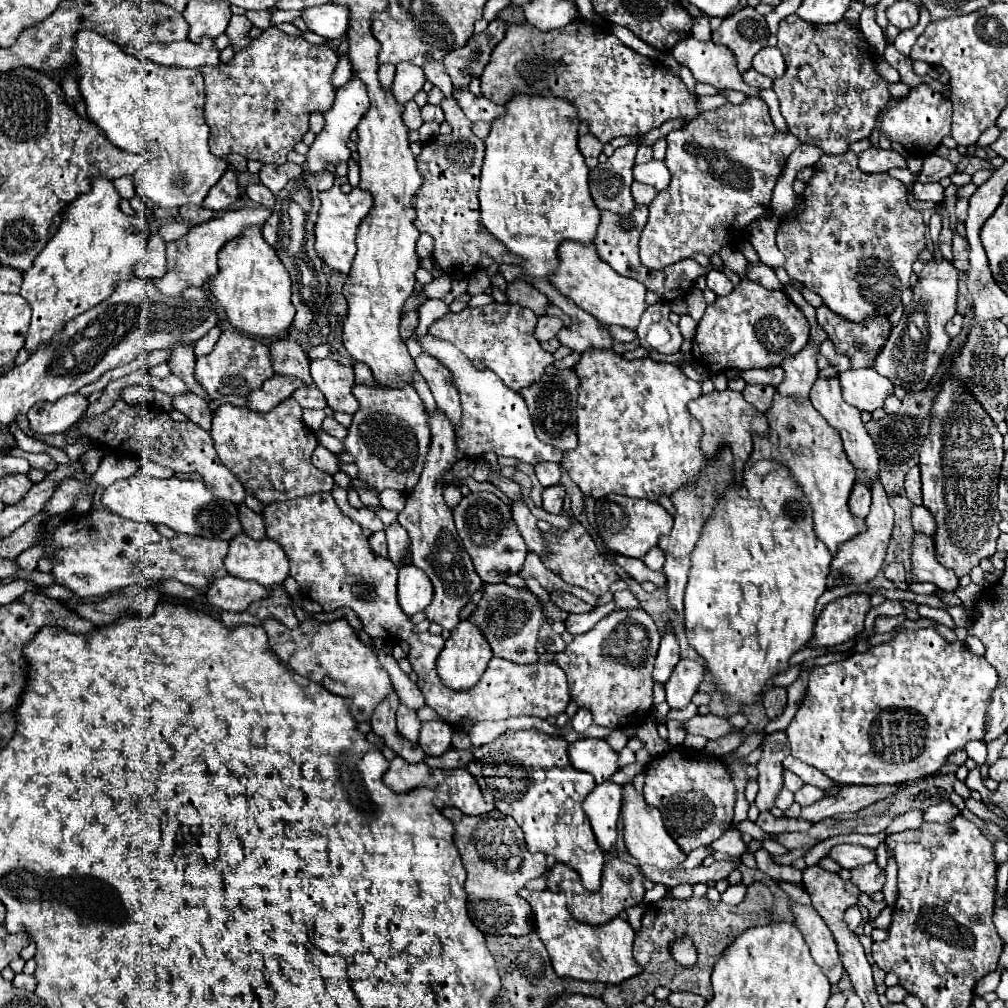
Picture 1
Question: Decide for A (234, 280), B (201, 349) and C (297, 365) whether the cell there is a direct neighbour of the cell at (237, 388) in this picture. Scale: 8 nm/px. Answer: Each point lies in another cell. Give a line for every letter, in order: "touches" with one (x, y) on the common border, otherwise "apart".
A: touches (246, 334)
B: touches (212, 349)
C: touches (270, 359)

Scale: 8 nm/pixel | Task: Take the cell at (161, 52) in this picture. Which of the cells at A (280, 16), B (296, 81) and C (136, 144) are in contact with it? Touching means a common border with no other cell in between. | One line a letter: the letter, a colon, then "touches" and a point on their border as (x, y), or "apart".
A: apart
B: touches (210, 66)
C: touches (163, 64)

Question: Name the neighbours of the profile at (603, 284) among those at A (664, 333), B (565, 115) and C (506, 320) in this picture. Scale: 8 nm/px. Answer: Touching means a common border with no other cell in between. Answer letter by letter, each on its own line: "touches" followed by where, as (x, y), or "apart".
A: touches (640, 317)
B: touches (560, 245)
C: apart

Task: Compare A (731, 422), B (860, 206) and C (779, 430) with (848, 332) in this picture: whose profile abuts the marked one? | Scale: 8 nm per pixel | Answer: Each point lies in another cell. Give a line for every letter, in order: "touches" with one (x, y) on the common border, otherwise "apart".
A: apart
B: touches (849, 318)
C: apart

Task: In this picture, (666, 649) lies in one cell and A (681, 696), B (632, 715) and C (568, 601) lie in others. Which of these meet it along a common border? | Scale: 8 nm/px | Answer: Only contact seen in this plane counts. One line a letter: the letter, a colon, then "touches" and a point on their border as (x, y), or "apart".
A: touches (672, 670)
B: touches (655, 659)
C: apart

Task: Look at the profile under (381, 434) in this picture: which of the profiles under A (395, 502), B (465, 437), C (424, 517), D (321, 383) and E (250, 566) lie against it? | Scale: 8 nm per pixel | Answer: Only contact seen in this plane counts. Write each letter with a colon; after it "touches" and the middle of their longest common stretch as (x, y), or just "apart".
A: touches (393, 489)
B: apart
C: touches (425, 456)
D: touches (356, 399)
E: apart

